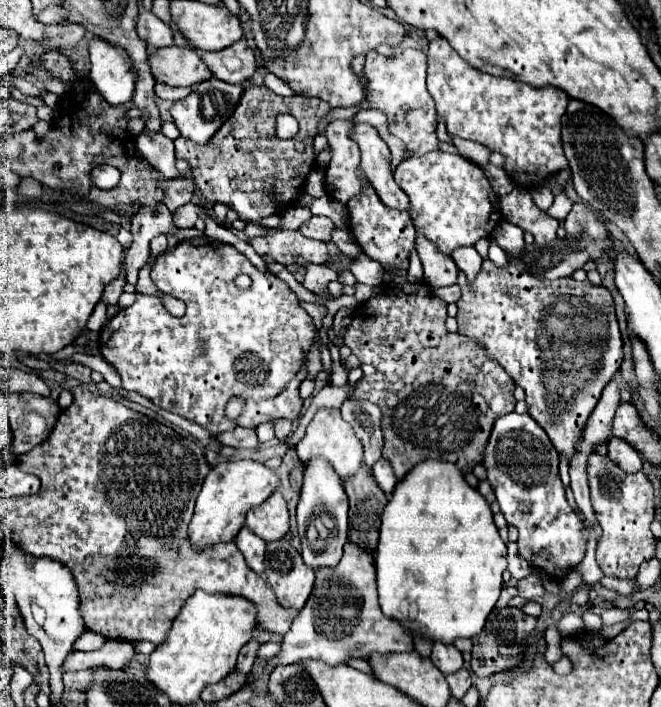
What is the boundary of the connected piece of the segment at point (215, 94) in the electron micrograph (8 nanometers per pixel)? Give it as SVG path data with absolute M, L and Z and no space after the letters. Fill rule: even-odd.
M214 77L208 79L206 83L194 85L192 93L186 99L176 101L170 109L180 135L184 139L190 139L190 141L198 143L198 145L210 143L210 139L214 137L218 127L222 127L222 123L230 117L230 111L234 111L236 103L238 103L238 95L242 95L242 91L244 91L242 85L222 83L220 79L214 79Z

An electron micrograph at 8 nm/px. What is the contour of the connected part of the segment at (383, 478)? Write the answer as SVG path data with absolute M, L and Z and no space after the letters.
M380 459L380 461L372 467L372 475L374 475L378 487L384 491L384 495L390 497L392 491L394 491L394 487L396 487L396 483L398 483L396 477L394 477L394 471L392 471L392 467L390 467L390 463L386 463L386 459Z

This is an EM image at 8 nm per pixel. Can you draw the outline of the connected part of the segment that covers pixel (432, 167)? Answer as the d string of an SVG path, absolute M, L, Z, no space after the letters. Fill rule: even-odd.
M434 151L422 159L404 159L394 179L410 199L410 217L420 235L432 241L444 255L458 247L472 247L478 239L490 235L500 221L498 197L490 187L484 171L460 155Z

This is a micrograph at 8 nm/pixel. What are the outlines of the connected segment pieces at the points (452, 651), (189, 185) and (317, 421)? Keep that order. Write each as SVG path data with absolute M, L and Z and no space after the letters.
M434 643L430 659L444 675L450 675L462 669L462 653L456 647L442 647L442 643Z
M190 177L178 179L162 179L164 187L164 203L168 209L178 209L184 203L190 203L194 195L194 183Z
M318 409L314 419L310 421L308 429L306 429L306 435L298 441L296 453L298 453L300 463L304 463L304 465L310 465L310 461L316 457L326 459L342 481L356 475L364 467L362 441L356 437L352 425L342 419L340 409Z

